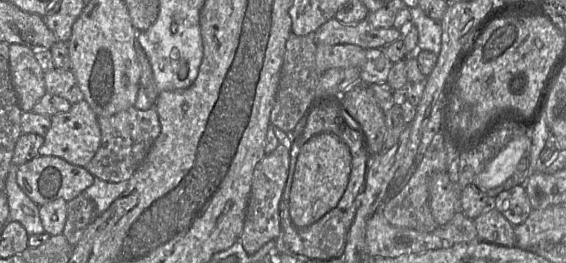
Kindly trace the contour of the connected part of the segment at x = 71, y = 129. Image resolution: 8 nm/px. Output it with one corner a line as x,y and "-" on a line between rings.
85,100
75,103
70,110
58,113
51,117
51,126
44,136
44,144
39,148
39,156
56,156
64,159
70,164
85,167
95,156
101,142
101,131
98,123
98,116
90,108

